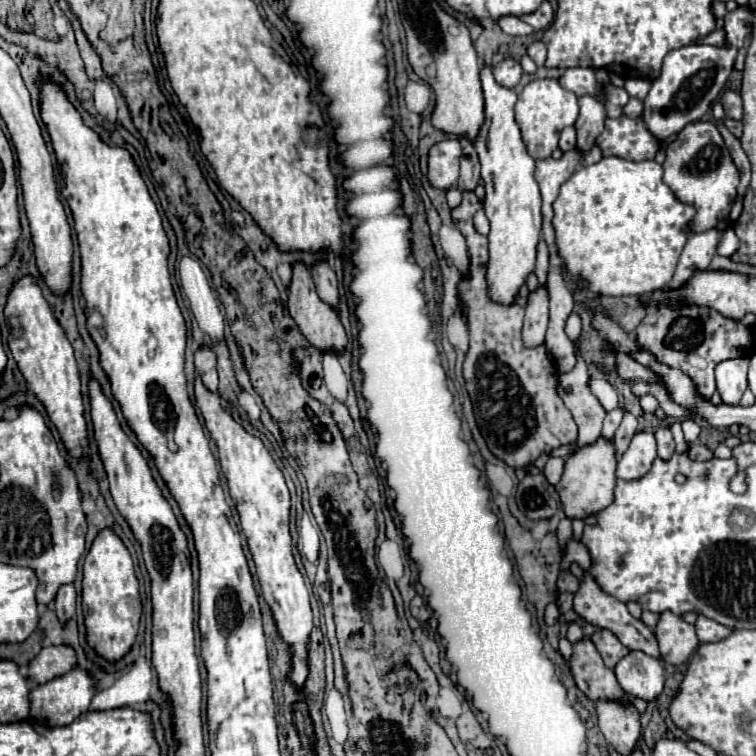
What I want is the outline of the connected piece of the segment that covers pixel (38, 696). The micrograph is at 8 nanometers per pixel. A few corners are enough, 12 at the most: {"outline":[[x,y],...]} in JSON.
{"outline":[[72,669],[30,691],[30,717],[50,727],[88,711],[96,681]]}

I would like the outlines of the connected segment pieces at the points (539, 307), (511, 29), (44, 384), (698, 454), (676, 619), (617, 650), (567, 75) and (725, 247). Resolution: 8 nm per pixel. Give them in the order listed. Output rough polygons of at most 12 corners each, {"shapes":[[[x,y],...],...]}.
{"shapes":[[[548,291],[530,293],[522,341],[544,345],[548,327]],[[502,17],[498,25],[508,35],[530,35],[534,29],[518,17]],[[34,277],[4,309],[8,347],[70,457],[88,455],[80,371]],[[690,445],[692,461],[712,459],[712,451],[704,445]],[[672,611],[660,615],[654,635],[660,657],[686,663],[698,647],[694,625]],[[598,629],[590,639],[606,667],[630,653],[608,629]],[[590,67],[566,69],[558,79],[572,93],[598,95]],[[732,227],[724,231],[718,255],[730,257],[740,241]]]}

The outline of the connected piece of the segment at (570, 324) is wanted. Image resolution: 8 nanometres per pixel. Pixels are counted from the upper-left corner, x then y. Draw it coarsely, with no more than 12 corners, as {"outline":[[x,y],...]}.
{"outline":[[570,315],[566,335],[576,341],[582,331],[580,317]]}

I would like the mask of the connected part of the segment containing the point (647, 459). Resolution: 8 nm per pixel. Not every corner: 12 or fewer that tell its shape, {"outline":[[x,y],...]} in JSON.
{"outline":[[636,433],[618,461],[616,477],[640,479],[656,459],[656,439]]}

